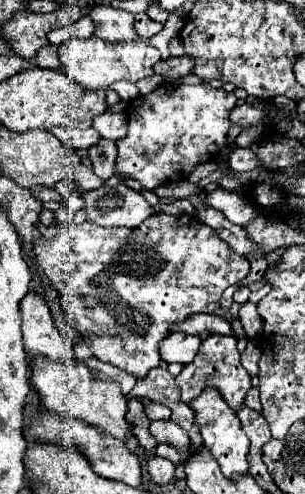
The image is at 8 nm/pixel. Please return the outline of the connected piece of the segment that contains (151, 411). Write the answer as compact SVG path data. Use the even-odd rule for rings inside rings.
M148 404L148 406L144 406L144 412L150 420L168 420L170 418L170 408L160 406L160 404Z

